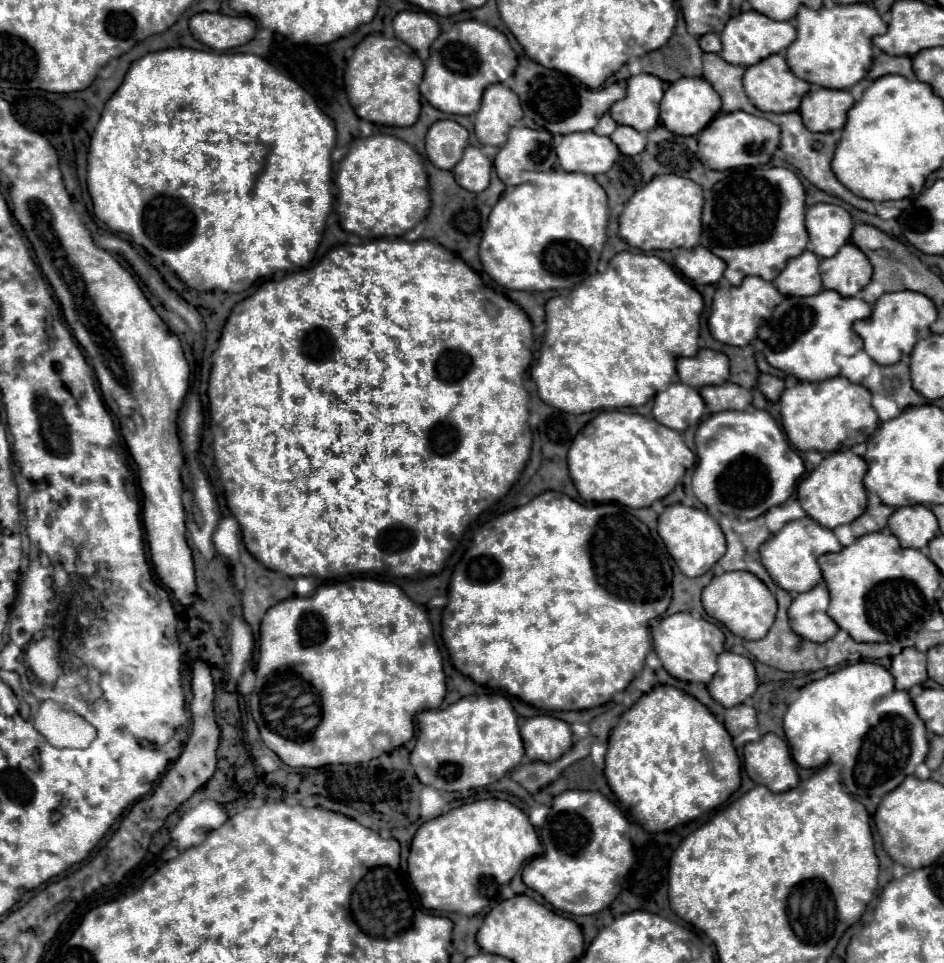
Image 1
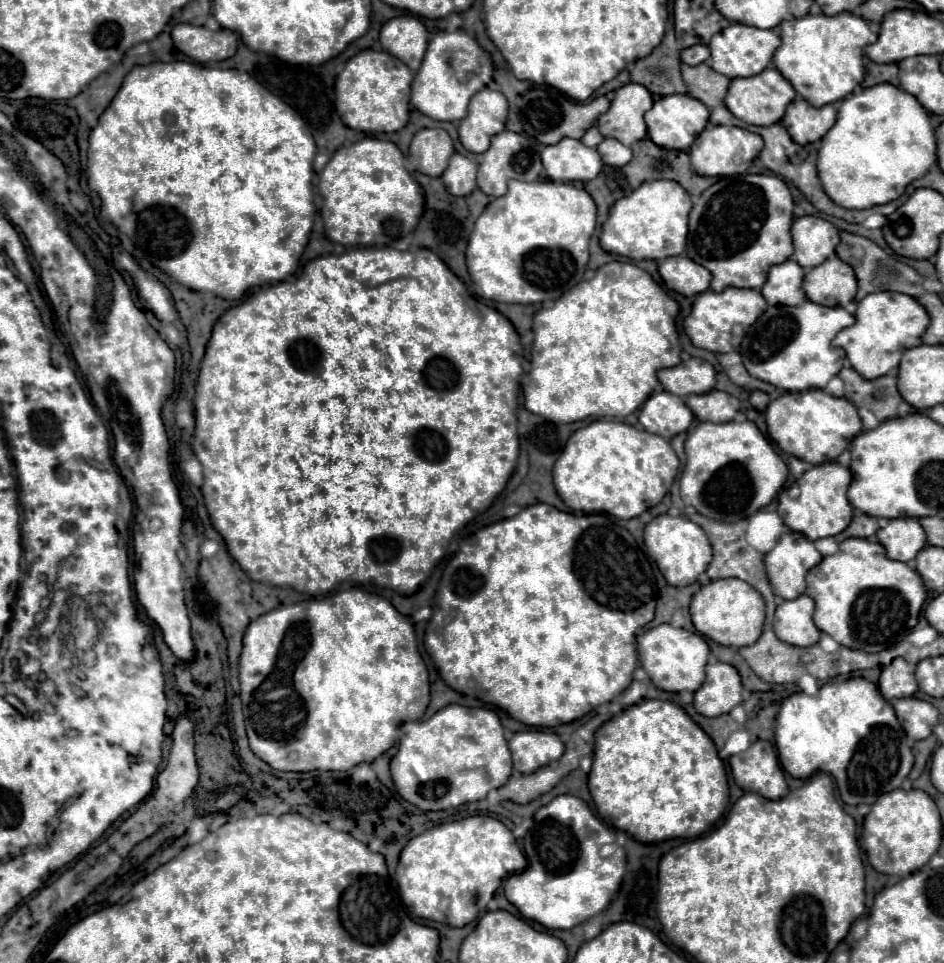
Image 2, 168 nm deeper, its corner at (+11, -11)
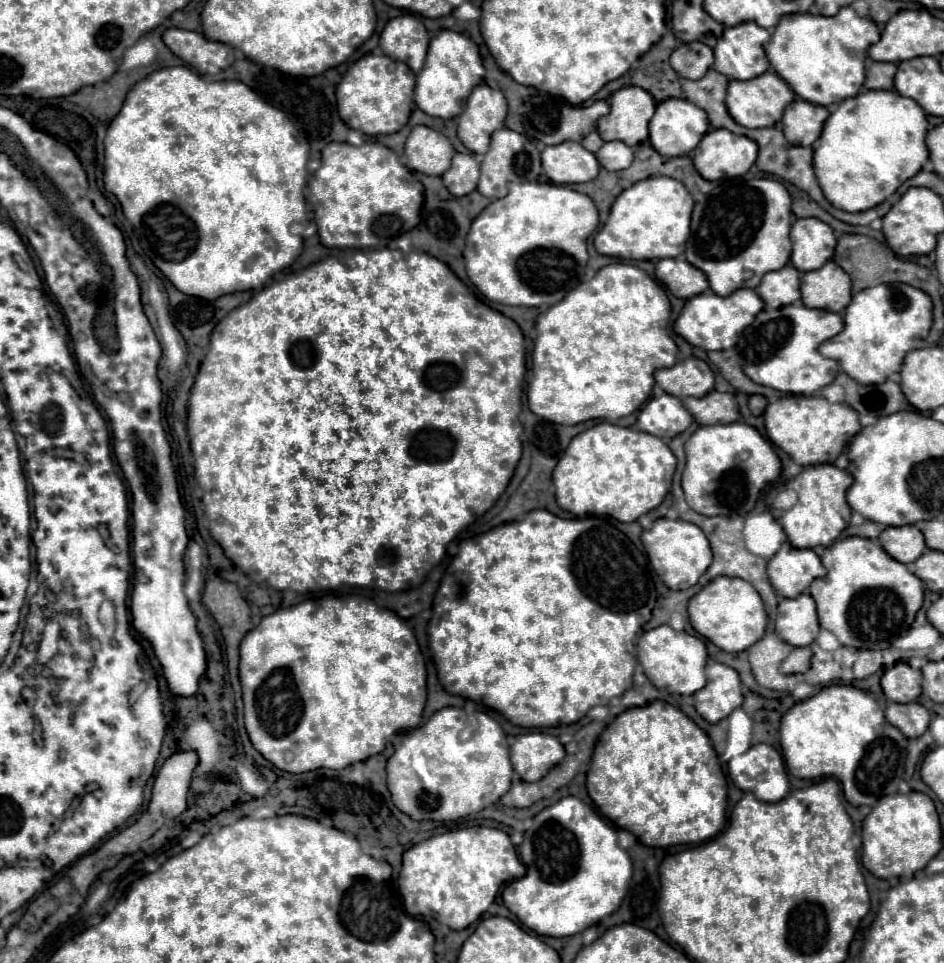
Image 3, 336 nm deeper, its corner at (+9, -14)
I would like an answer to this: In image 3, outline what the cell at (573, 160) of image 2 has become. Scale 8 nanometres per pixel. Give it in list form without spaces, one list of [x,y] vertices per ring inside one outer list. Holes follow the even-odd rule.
[[[562,142],[542,150],[542,168],[556,184],[588,182],[598,176],[598,160],[578,142]]]

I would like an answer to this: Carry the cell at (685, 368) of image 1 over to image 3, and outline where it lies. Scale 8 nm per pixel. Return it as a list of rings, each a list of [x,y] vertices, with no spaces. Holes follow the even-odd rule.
[[[686,358],[672,368],[660,368],[654,372],[656,384],[678,398],[704,396],[714,388],[714,374],[710,366],[700,358]]]

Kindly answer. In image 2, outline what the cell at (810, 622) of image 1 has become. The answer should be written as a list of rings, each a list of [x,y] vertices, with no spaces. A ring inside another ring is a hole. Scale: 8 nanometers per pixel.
[[[808,595],[798,599],[784,601],[776,607],[774,615],[774,633],[780,641],[796,647],[812,647],[820,641],[820,629],[812,621],[814,601]]]

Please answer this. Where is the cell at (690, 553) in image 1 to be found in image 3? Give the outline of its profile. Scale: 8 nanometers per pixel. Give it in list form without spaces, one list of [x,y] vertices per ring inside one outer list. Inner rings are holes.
[[[668,518],[656,520],[652,528],[642,532],[642,544],[646,548],[652,568],[670,590],[686,590],[694,586],[712,562],[712,550],[708,538],[696,524],[684,520],[668,520]]]

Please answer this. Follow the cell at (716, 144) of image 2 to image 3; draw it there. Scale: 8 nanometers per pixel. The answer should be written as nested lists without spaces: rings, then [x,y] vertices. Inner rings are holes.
[[[710,130],[694,148],[692,160],[696,170],[706,180],[744,176],[754,164],[758,146],[746,136],[730,130]]]

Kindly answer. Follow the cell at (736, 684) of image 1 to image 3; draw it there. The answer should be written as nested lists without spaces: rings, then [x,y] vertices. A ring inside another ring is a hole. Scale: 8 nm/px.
[[[720,662],[706,664],[704,672],[708,682],[694,694],[694,706],[706,722],[714,724],[742,706],[742,684],[738,672]]]

